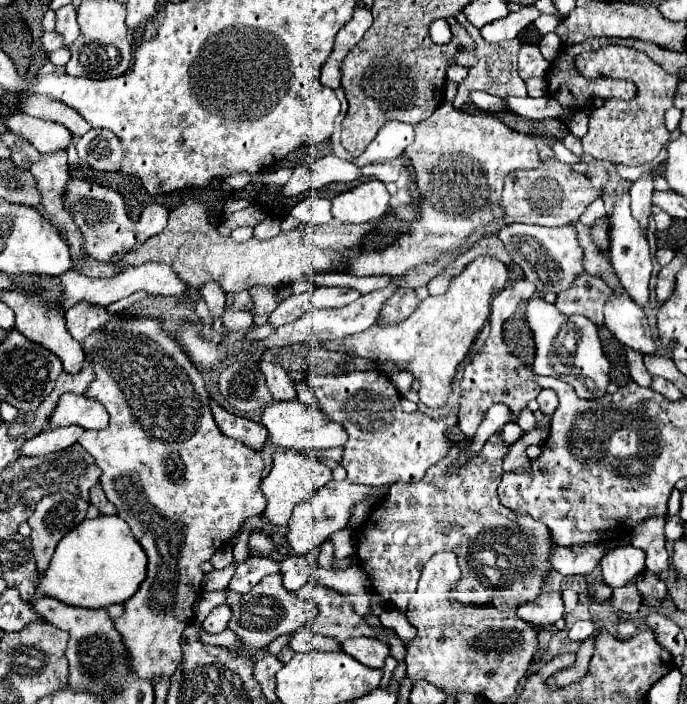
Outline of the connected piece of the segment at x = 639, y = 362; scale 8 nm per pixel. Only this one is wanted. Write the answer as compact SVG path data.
M623 346L623 352L625 352L625 358L627 358L631 378L641 386L649 386L651 384L651 374L647 372L647 368L643 364L643 354L629 348L629 346Z

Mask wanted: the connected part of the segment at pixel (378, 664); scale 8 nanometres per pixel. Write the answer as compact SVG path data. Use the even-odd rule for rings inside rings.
M365 636L345 640L341 644L341 650L369 668L383 668L383 660L389 656L389 646L383 640Z

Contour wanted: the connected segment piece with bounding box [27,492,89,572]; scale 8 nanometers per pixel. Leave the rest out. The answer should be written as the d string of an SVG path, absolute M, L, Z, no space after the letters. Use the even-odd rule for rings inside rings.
M55 492L55 494L49 494L49 496L43 496L35 508L35 512L31 514L31 518L27 520L29 526L31 526L31 546L33 546L33 556L37 560L37 570L45 570L53 558L53 552L55 552L55 546L57 542L67 534L71 532L77 524L81 524L85 520L85 514L87 514L87 508L89 508L89 502L69 494L69 492Z

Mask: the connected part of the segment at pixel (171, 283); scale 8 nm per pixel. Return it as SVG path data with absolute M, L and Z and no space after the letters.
M145 262L139 266L131 266L113 278L89 278L89 276L83 276L79 272L69 270L69 272L61 274L61 284L63 284L63 296L65 296L61 300L61 306L65 310L69 306L77 304L79 300L109 306L109 304L113 304L113 302L117 302L117 300L121 300L137 290L145 290L149 294L161 294L161 296L181 296L187 290L187 284L167 264L161 264L161 262Z

